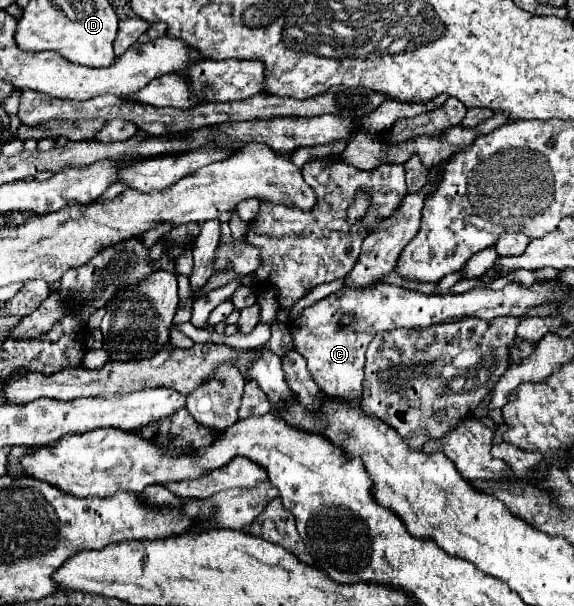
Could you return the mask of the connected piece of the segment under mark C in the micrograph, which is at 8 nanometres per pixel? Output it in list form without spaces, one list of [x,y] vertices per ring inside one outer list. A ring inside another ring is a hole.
[[[542,280],[534,282],[532,286],[508,284],[502,290],[476,288],[464,294],[444,296],[428,296],[390,284],[344,288],[304,308],[298,318],[290,322],[290,332],[294,338],[296,352],[300,352],[308,362],[308,372],[312,380],[332,398],[354,400],[362,394],[364,352],[378,332],[392,328],[424,328],[442,322],[458,322],[462,318],[492,320],[496,316],[526,316],[532,314],[532,310],[538,306],[538,300],[546,298],[558,286],[558,280]],[[344,314],[354,314],[354,320],[346,328],[340,328],[338,322]]]

